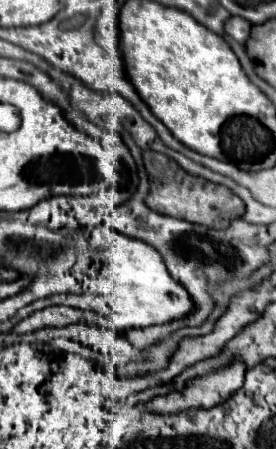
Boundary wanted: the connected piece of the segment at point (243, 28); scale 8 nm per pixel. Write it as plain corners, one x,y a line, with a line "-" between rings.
232,16
226,22
226,34
230,34
236,42
242,42
242,44
248,40
250,28
252,28
252,24
248,24
248,20
244,20
240,16

